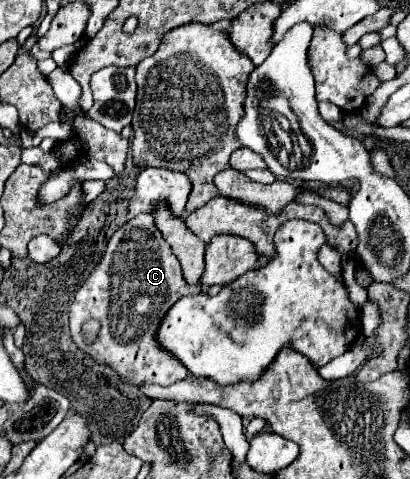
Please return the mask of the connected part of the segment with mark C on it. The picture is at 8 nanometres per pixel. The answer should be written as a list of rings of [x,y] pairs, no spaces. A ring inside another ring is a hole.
[[[138,214],[120,226],[108,240],[102,262],[90,278],[76,292],[70,306],[70,332],[74,344],[86,354],[94,356],[100,364],[112,366],[124,380],[132,384],[160,384],[170,386],[188,378],[188,370],[170,354],[158,350],[154,334],[160,318],[170,306],[188,294],[198,294],[202,286],[190,286],[182,278],[180,262],[172,254],[168,242],[162,238],[150,214]],[[88,320],[100,322],[100,332],[94,342],[86,342],[82,326]]]

